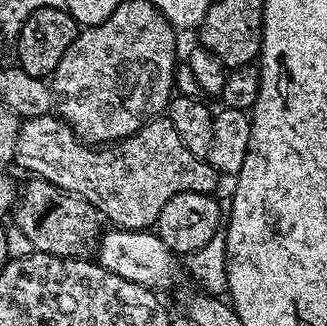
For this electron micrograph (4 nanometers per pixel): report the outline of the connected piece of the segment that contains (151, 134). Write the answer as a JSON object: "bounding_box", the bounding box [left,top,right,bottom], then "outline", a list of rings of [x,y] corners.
{"bounding_box":[93,118,219,230],"outline":[[[154,118],[144,124],[135,134],[126,140],[110,143],[98,156],[93,156],[93,172],[97,176],[97,188],[102,192],[100,207],[103,209],[104,219],[118,224],[124,230],[149,230],[154,227],[167,202],[175,198],[175,194],[184,192],[216,193],[219,173],[208,159],[197,156],[198,153],[175,130],[175,126],[167,118]]]}

